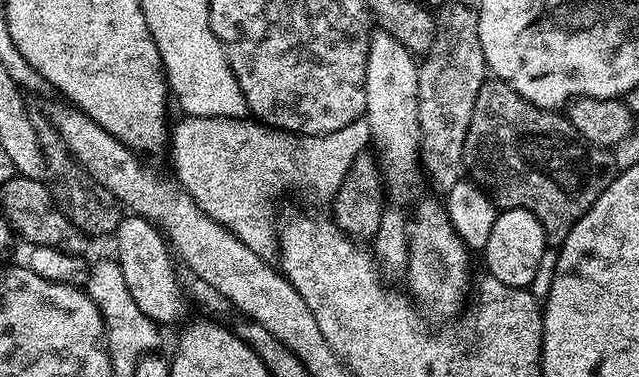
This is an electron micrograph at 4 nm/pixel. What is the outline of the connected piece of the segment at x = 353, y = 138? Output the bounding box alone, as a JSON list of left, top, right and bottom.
[168,116,371,259]

